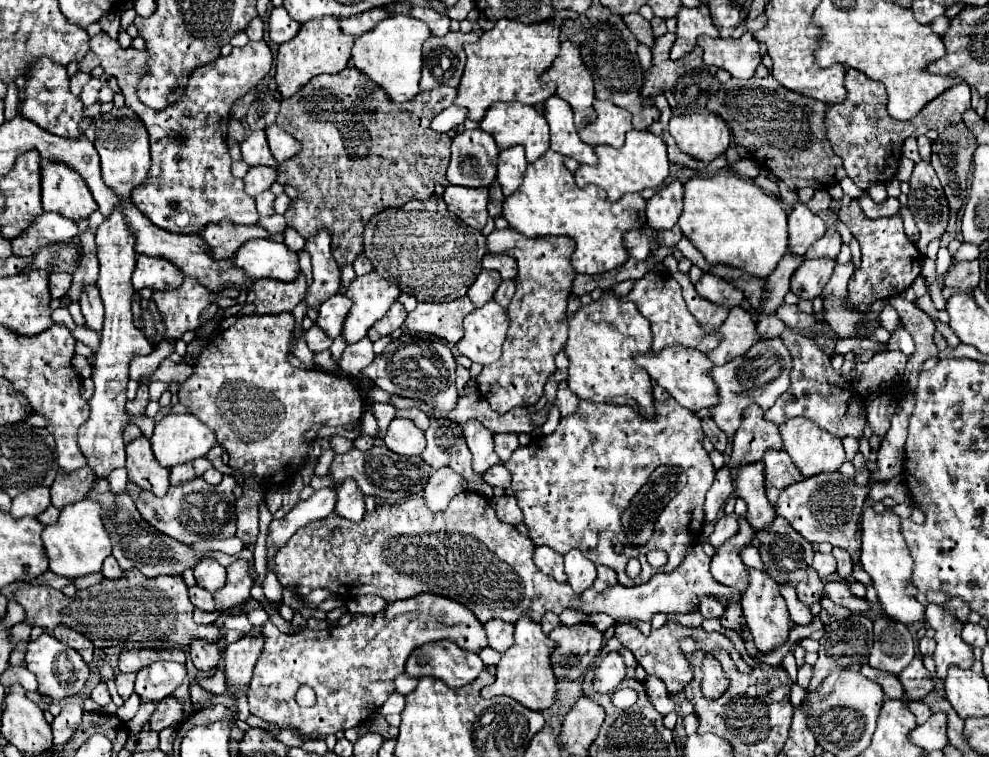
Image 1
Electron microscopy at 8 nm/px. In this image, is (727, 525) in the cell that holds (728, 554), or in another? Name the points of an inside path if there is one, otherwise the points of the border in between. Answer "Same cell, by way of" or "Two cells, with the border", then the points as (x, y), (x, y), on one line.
Two cells, with the border (716, 552), (731, 537), (734, 537), (738, 533), (738, 520), (740, 519), (740, 517)

